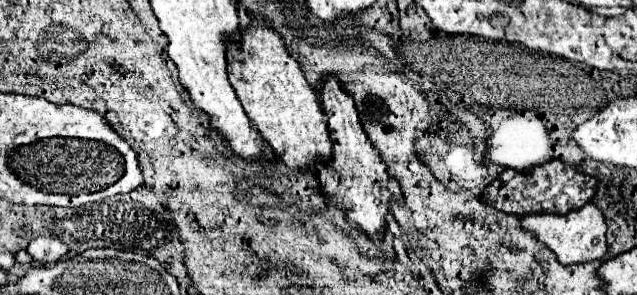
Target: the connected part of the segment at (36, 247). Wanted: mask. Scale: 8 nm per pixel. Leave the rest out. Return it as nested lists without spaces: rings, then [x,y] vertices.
[[[37,237],[27,245],[27,253],[31,255],[31,265],[45,267],[55,261],[61,261],[69,247],[57,237]]]

